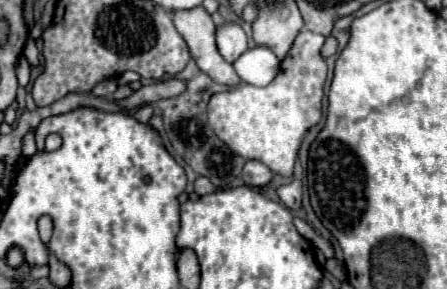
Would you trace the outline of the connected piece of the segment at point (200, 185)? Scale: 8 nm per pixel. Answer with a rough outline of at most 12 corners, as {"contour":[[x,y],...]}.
{"contour":[[197,177],[193,187],[197,195],[215,191],[207,177]]}

